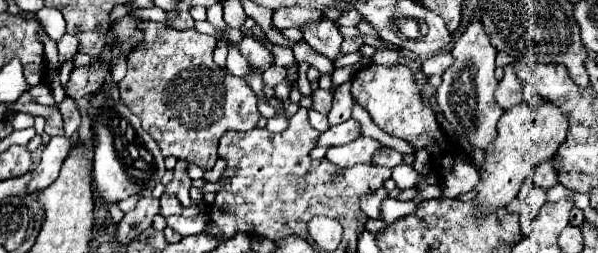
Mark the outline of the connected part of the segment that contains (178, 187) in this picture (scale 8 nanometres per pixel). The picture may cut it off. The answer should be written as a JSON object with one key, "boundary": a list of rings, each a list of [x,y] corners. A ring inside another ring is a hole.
{"boundary":[[[179,159],[177,165],[175,165],[175,177],[173,177],[173,181],[165,187],[165,191],[167,191],[169,195],[177,195],[177,197],[179,197],[179,201],[181,201],[183,207],[189,207],[189,205],[193,203],[191,197],[189,197],[191,179],[189,179],[189,175],[187,175],[187,167],[189,167],[189,163],[183,161],[183,159]]]}

